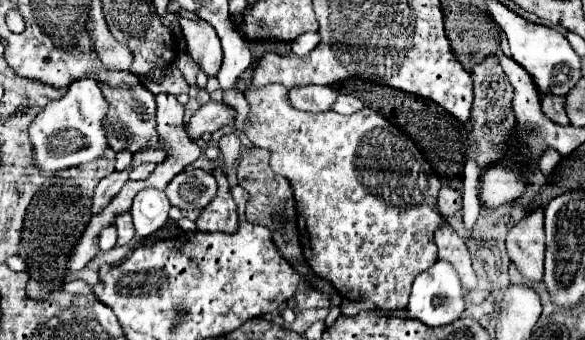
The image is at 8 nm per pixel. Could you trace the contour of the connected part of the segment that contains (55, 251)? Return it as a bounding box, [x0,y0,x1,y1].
[19,160,115,300]

